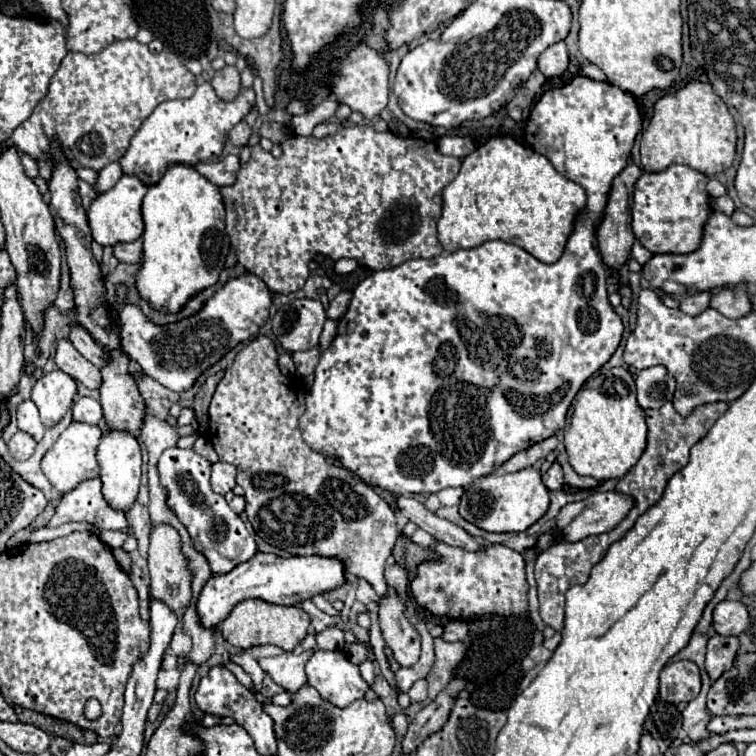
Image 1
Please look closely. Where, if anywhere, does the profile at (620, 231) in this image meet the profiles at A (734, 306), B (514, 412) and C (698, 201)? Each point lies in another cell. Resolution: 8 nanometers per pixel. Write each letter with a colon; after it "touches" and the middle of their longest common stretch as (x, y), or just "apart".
A: apart
B: touches (607, 200)
C: touches (632, 206)

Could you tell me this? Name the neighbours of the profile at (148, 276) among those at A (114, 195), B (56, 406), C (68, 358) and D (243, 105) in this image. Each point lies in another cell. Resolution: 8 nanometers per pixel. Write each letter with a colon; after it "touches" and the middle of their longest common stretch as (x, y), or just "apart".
A: touches (141, 212)
B: apart
C: apart
D: touches (167, 169)

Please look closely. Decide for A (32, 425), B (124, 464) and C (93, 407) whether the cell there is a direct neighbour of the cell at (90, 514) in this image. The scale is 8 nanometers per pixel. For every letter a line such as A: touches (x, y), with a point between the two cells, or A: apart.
A: apart
B: touches (107, 500)
C: apart

